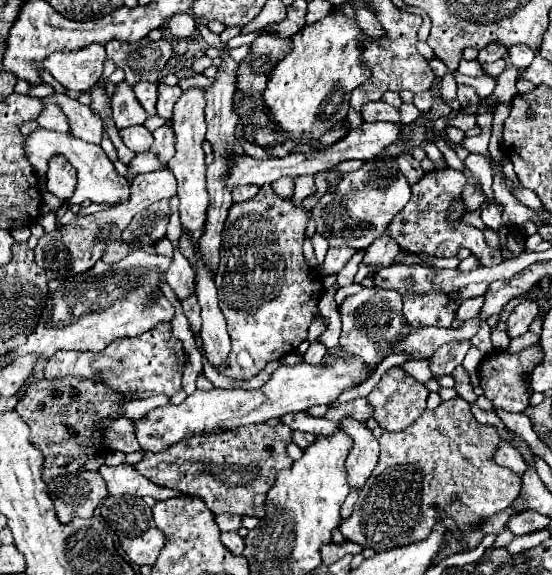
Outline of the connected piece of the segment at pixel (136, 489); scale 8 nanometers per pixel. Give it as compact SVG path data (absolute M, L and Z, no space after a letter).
M120 464L120 466L100 466L98 468L98 474L104 478L106 482L106 488L108 488L108 494L112 496L124 496L124 494L130 494L130 496L152 496L154 500L168 500L172 496L180 496L176 494L176 490L168 490L168 488L160 488L156 486L154 482L148 482L134 466L130 464Z

